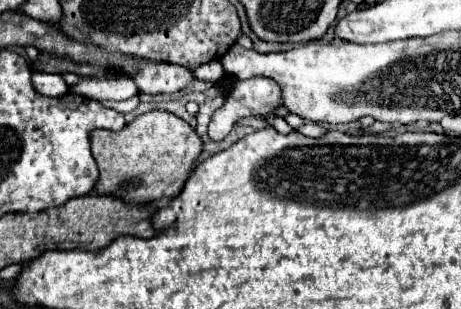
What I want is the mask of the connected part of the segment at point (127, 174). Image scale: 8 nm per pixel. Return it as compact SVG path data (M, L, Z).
M150 111L116 133L96 129L88 137L100 171L94 193L118 197L128 205L148 205L162 197L174 199L180 195L196 157L202 151L202 139L196 131L184 119L168 111Z

